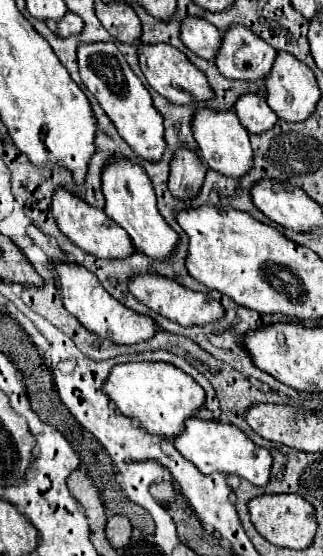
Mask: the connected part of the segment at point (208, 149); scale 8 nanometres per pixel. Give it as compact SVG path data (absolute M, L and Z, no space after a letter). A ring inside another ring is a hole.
M208 107L196 109L192 117L192 135L198 143L200 157L210 169L224 173L228 177L242 177L252 167L252 147L248 141L248 131L240 125L234 109L224 111L214 111Z

